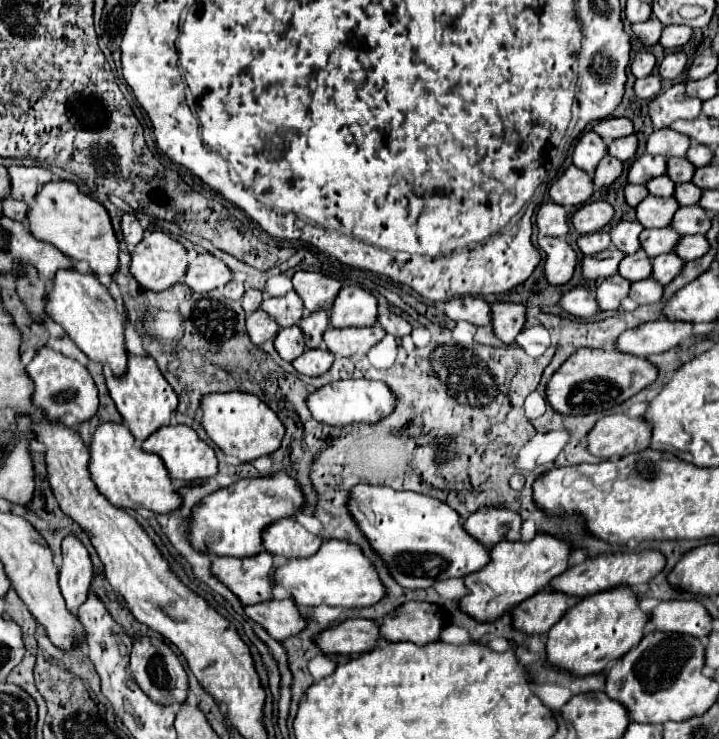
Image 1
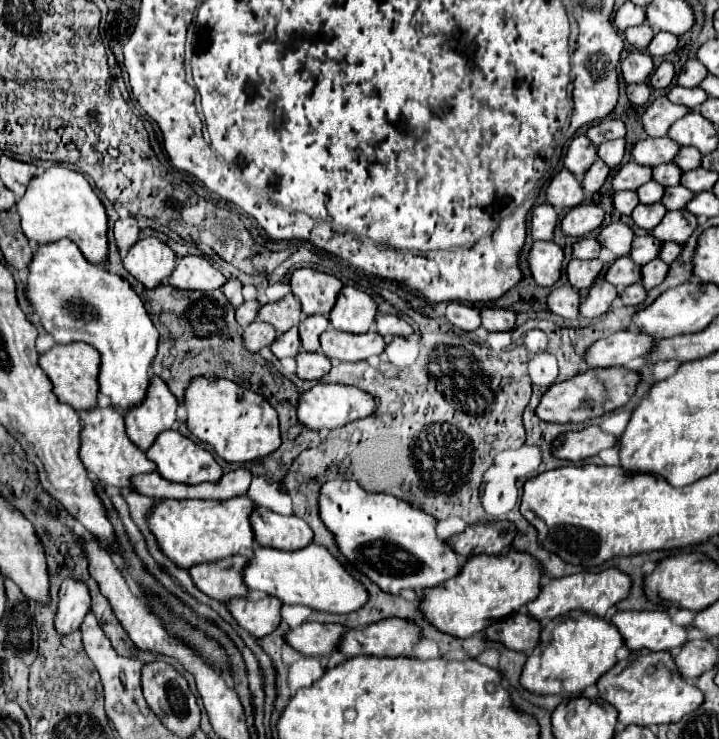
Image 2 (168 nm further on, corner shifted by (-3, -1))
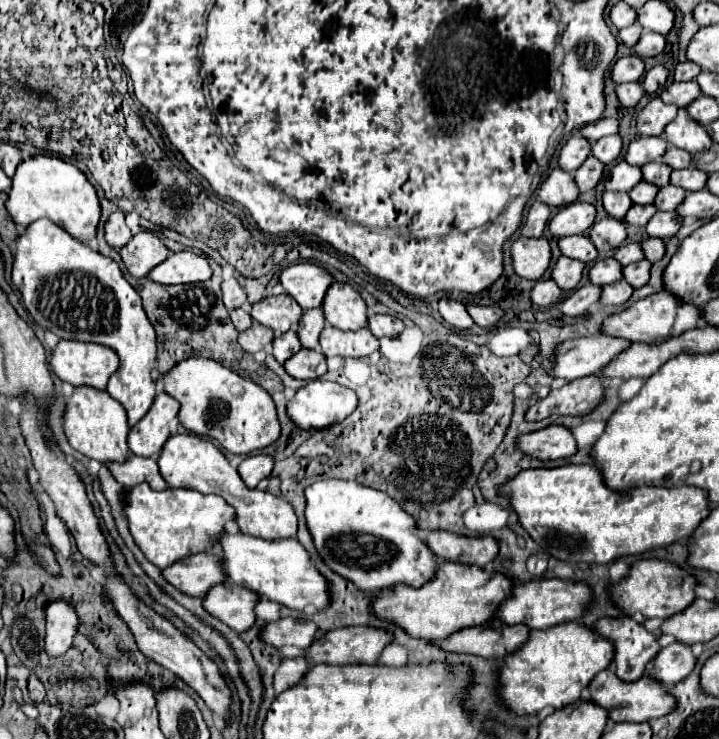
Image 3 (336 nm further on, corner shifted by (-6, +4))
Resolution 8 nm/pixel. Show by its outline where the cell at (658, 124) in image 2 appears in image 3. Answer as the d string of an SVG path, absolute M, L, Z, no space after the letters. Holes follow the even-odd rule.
M656 96L638 112L636 130L640 136L660 136L666 124L670 124L676 118L676 114L678 114L678 106L664 104Z

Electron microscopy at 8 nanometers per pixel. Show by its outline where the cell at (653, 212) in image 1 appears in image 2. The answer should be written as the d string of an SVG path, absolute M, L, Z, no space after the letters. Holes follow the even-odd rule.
M641 203L641 205L637 205L633 209L631 217L633 217L635 225L639 225L641 229L653 231L661 223L661 219L665 217L665 213L667 213L667 209L661 207L661 203L651 203L651 205L643 205Z

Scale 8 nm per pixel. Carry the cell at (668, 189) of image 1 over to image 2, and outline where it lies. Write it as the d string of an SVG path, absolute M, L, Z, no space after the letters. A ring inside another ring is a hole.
M651 179L649 183L645 183L643 187L637 189L637 195L639 195L641 203L657 203L657 201L661 201L663 191L665 191L665 187L661 187L661 183L655 183Z

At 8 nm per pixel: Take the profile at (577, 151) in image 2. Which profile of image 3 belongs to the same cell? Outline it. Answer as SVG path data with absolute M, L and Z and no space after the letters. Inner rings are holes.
M578 134L572 136L560 150L558 166L564 172L574 172L586 158L590 156L590 142L586 138L580 138Z

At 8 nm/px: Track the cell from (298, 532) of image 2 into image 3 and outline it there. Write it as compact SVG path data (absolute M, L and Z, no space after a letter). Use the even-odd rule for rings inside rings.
M172 434L160 452L158 466L170 488L192 488L200 494L216 494L224 498L236 512L234 522L238 524L240 532L266 540L296 536L296 514L292 506L288 506L282 496L246 488L236 468L230 466L228 458L210 440L194 434Z

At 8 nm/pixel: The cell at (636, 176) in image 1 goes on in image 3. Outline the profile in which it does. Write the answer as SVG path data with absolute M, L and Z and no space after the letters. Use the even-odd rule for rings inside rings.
M624 160L616 162L606 180L604 180L604 188L606 190L612 190L612 192L628 192L632 190L638 182L642 182L642 174L640 174L640 168L636 166L628 166Z

